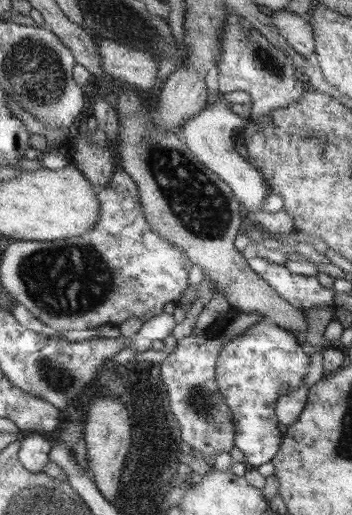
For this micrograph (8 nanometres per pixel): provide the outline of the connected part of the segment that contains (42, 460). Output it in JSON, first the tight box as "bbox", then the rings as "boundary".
{"bbox":[18,434,54,472],"boundary":[[[26,434],[26,437],[19,441],[18,460],[29,471],[38,472],[43,470],[47,464],[50,452],[54,446],[50,439],[43,434]]]}

